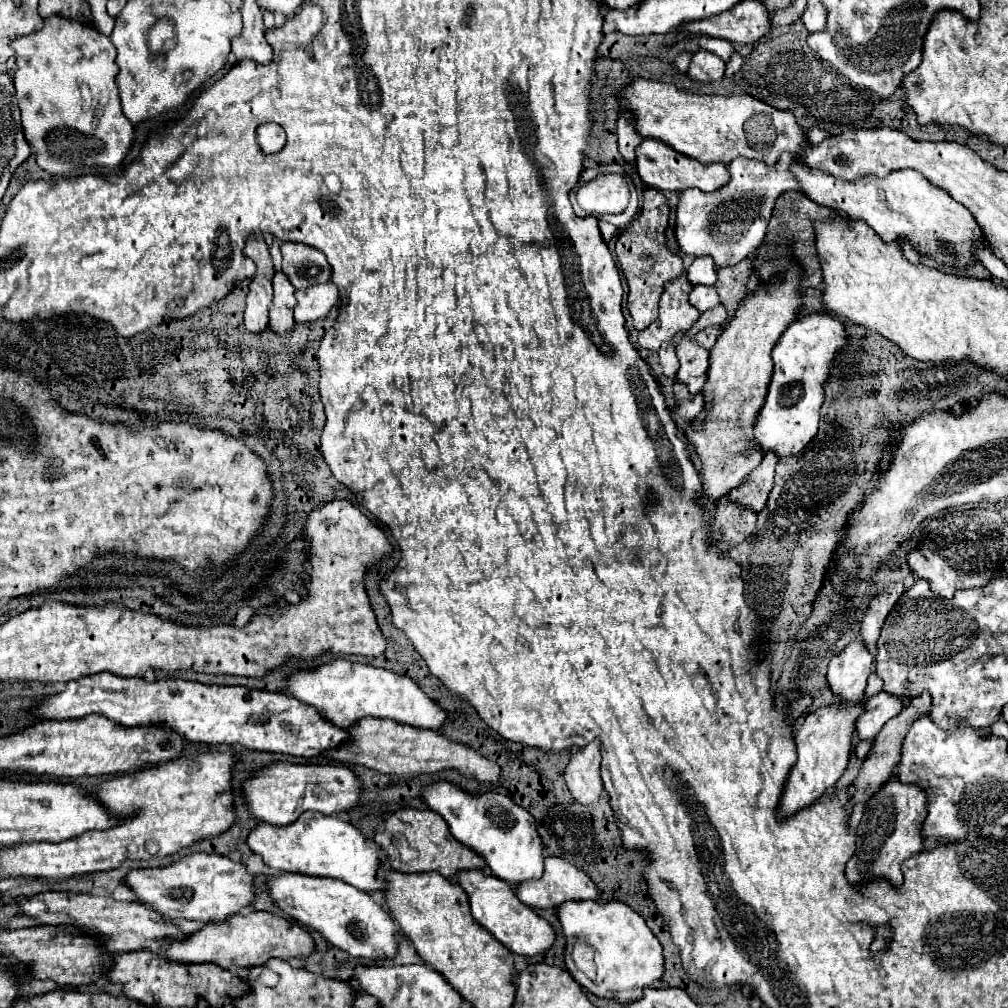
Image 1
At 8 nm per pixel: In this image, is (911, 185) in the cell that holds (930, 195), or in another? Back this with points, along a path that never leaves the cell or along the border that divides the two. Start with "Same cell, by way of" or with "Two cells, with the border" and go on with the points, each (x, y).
Same cell, by way of (921, 192)

